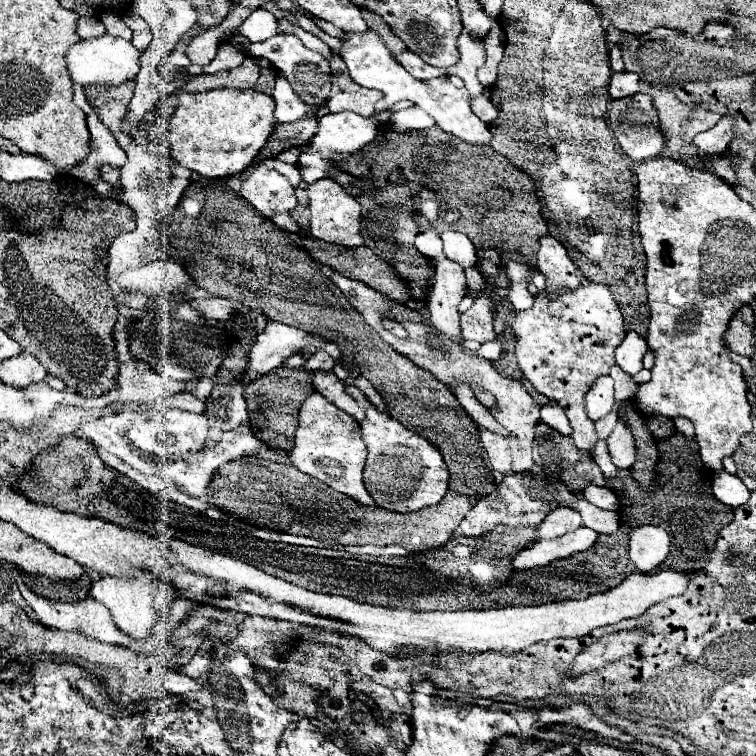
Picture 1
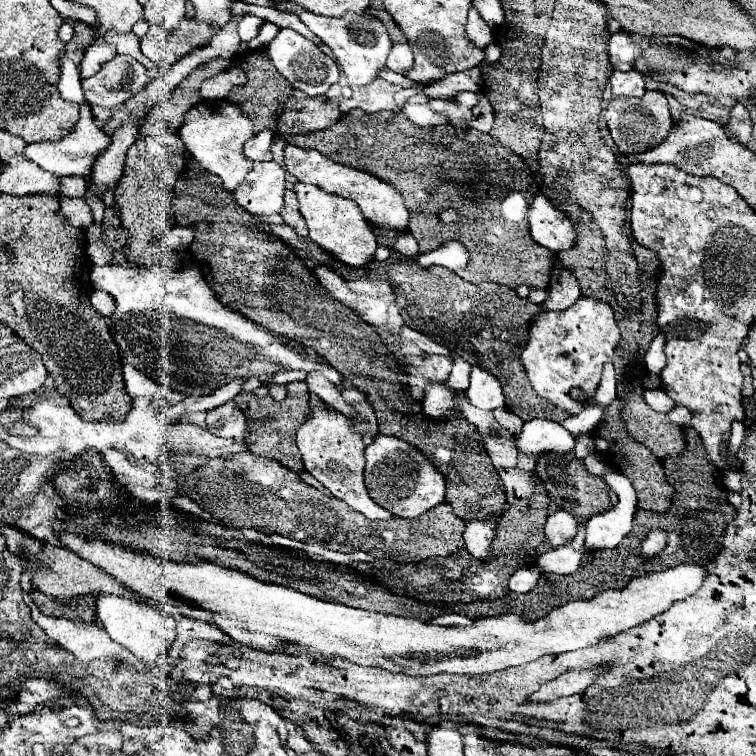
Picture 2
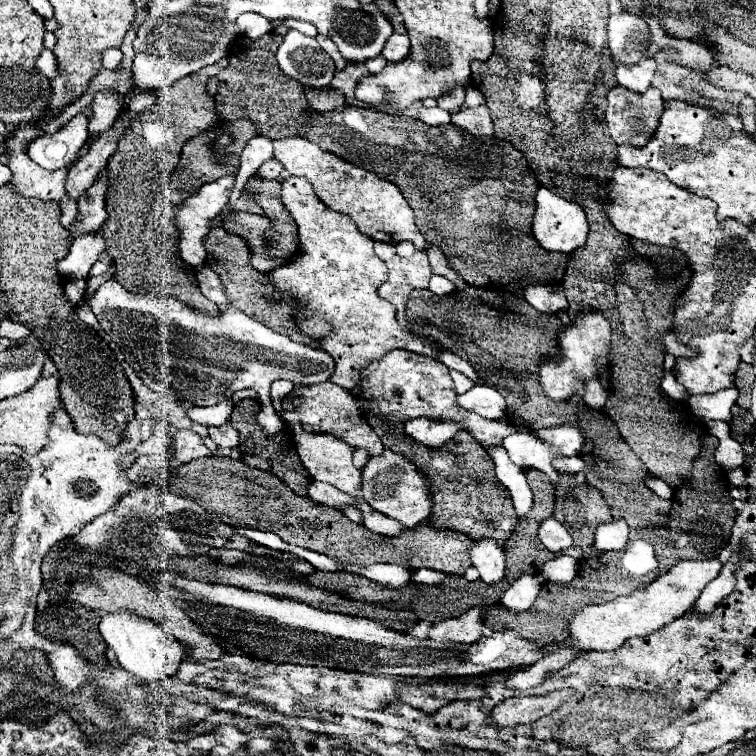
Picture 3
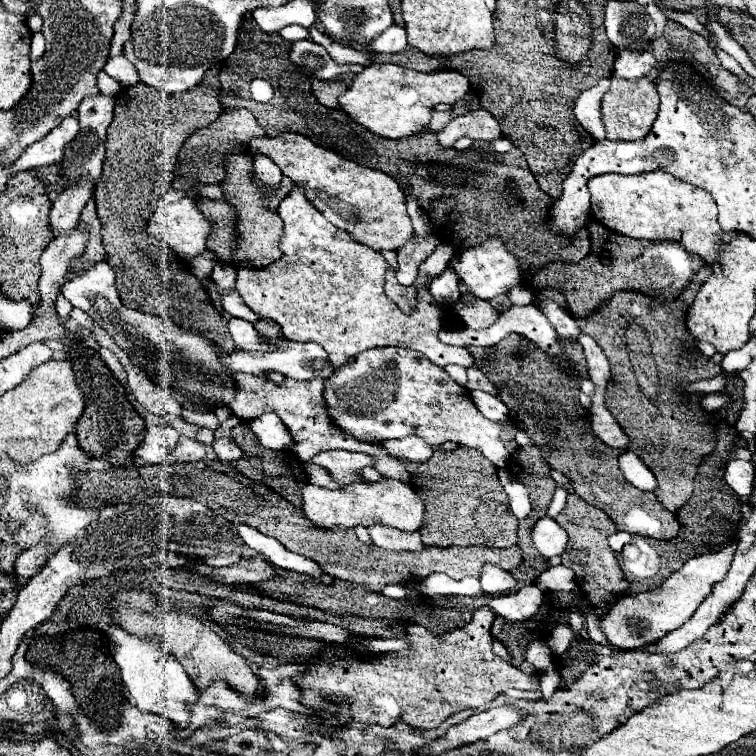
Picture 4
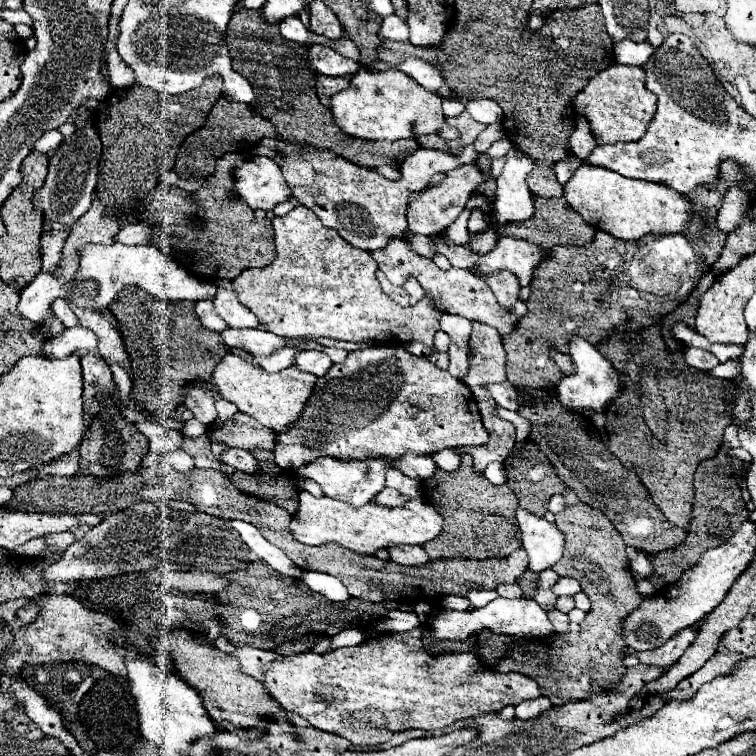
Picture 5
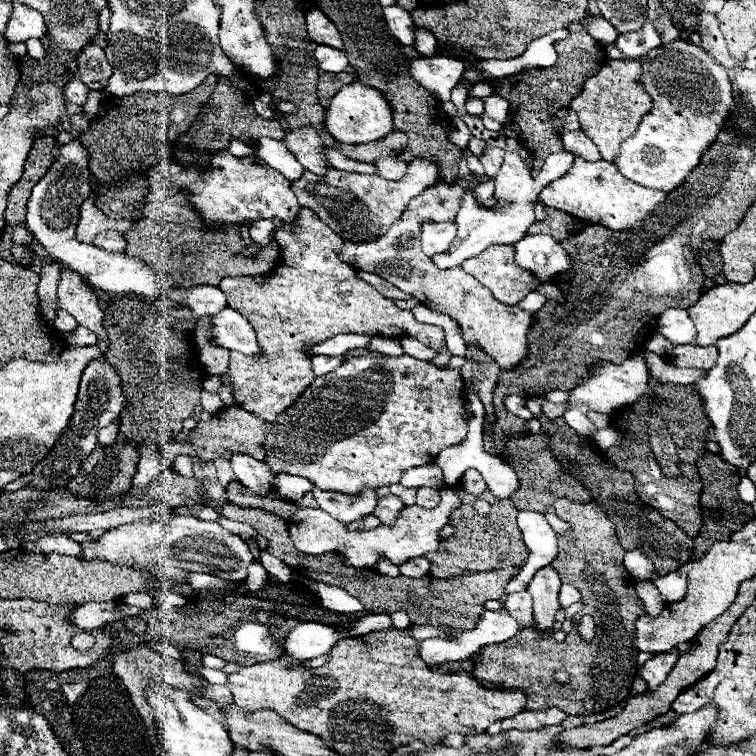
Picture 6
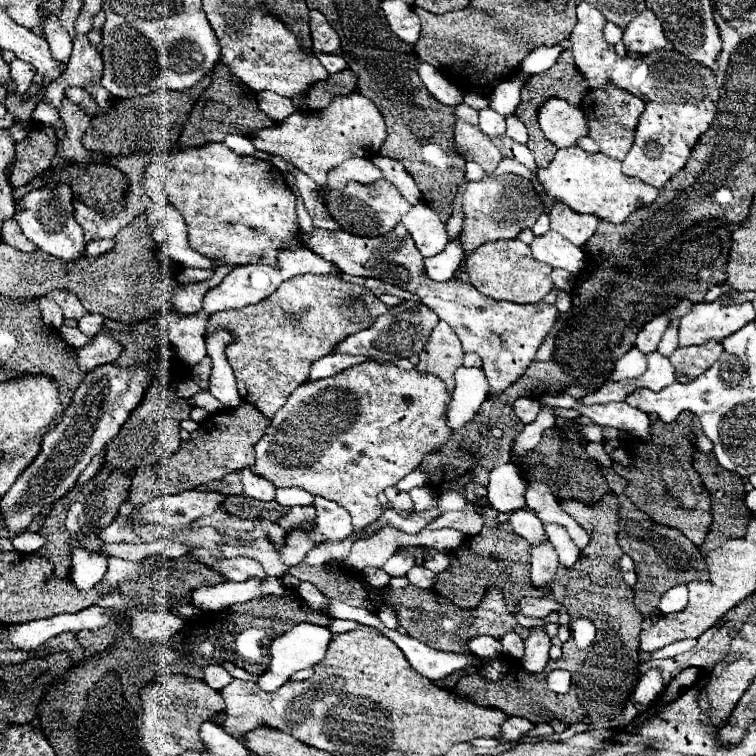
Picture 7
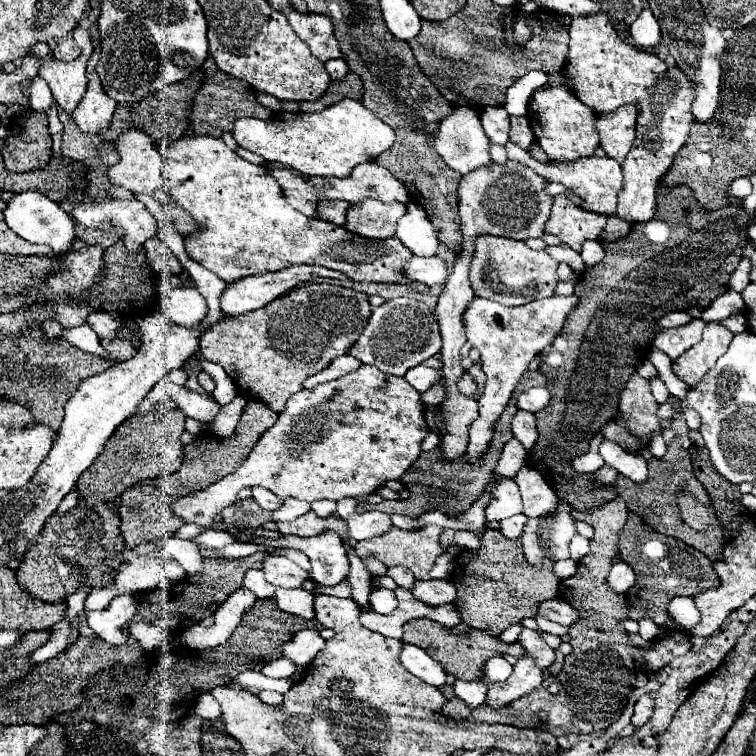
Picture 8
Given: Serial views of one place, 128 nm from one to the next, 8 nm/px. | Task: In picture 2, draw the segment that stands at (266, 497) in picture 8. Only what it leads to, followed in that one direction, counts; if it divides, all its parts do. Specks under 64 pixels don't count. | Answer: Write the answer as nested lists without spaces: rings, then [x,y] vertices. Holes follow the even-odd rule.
[[[226,402],[220,408],[214,408],[210,412],[206,412],[206,422],[208,422],[208,430],[214,436],[220,438],[232,438],[232,440],[240,440],[246,432],[246,418],[240,412],[240,408],[234,402]]]

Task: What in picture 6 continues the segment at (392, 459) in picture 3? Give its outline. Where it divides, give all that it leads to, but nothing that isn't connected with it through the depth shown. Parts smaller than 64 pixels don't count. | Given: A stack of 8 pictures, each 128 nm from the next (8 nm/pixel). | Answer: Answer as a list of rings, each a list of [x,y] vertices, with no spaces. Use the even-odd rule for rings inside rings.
[[[442,488],[440,490],[440,504],[432,510],[420,508],[420,506],[406,506],[396,524],[392,528],[388,526],[378,526],[374,530],[368,532],[360,532],[360,530],[348,530],[348,526],[338,524],[338,520],[332,520],[332,516],[328,516],[326,512],[320,512],[320,508],[304,508],[298,510],[292,520],[288,520],[288,532],[292,538],[292,544],[298,552],[302,554],[310,554],[310,556],[320,556],[324,552],[340,552],[348,558],[348,562],[356,568],[374,568],[378,554],[384,554],[392,564],[400,566],[412,558],[424,556],[428,552],[436,552],[438,550],[438,530],[448,522],[450,514],[460,508],[460,496],[454,488]]]

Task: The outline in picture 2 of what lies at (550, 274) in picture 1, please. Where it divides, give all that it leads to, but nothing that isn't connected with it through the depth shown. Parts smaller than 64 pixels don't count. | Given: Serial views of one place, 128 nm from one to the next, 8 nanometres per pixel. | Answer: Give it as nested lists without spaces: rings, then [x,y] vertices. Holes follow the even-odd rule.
[[[538,192],[530,206],[530,234],[532,238],[548,250],[570,250],[578,242],[574,222],[550,204],[550,198],[544,192]],[[560,262],[554,264],[548,292],[550,292],[550,298],[548,298],[548,304],[544,304],[544,308],[554,310],[554,312],[562,312],[570,308],[580,298],[580,286],[576,278]]]

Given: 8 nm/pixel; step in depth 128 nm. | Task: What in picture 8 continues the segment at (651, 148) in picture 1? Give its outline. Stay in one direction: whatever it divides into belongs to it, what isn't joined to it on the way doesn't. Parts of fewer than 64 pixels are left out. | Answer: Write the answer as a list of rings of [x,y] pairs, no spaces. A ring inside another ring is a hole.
[[[626,104],[616,112],[598,114],[596,130],[600,134],[600,146],[606,156],[614,158],[618,164],[624,162],[626,154],[634,144],[634,126],[636,126],[636,108]]]

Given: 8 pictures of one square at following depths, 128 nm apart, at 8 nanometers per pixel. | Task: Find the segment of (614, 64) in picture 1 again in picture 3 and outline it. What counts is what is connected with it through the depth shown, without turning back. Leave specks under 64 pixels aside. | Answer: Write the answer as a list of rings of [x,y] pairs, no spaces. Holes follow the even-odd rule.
[[[628,12],[610,14],[608,38],[616,64],[636,64],[647,59],[649,27],[640,16]]]

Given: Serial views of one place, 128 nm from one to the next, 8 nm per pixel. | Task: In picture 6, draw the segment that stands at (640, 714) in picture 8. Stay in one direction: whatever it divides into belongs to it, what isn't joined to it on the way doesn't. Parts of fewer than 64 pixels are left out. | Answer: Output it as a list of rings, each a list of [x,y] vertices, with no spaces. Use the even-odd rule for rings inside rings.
[[[672,652],[672,654],[658,654],[656,658],[648,660],[642,666],[640,676],[646,680],[648,692],[656,692],[656,688],[666,680],[666,676],[670,674],[670,670],[674,668],[676,660],[678,660],[676,652]]]

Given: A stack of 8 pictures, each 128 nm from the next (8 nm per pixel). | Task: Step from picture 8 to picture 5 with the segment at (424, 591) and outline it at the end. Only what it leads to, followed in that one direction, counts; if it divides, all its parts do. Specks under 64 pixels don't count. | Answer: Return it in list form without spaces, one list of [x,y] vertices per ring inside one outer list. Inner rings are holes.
[[[404,546],[404,548],[390,548],[390,558],[400,566],[424,566],[430,558],[422,548],[416,546]]]

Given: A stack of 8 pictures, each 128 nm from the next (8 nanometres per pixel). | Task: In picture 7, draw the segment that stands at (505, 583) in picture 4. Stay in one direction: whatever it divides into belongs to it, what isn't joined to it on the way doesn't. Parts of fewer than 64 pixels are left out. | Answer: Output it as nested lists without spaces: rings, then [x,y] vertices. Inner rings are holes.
[[[546,596],[546,598],[524,598],[524,600],[520,600],[518,612],[524,614],[524,616],[546,618],[552,612],[560,612],[560,608],[562,606],[552,596]]]

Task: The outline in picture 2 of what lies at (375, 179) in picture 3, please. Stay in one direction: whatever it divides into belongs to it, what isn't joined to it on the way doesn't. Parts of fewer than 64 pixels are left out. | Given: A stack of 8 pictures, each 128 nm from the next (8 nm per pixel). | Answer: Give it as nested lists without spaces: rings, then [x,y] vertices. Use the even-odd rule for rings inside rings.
[[[294,144],[284,146],[284,164],[286,164],[286,170],[298,182],[314,184],[314,186],[322,188],[328,194],[336,194],[336,196],[354,200],[358,204],[360,212],[364,214],[364,218],[372,226],[388,228],[388,230],[396,230],[396,232],[406,232],[408,230],[408,218],[410,216],[408,216],[408,210],[406,210],[406,204],[404,204],[402,196],[390,184],[382,182],[380,178],[376,178],[376,176],[372,176],[368,172],[362,172],[362,170],[332,162],[330,158],[326,158],[318,150],[300,148],[300,146],[294,146]]]

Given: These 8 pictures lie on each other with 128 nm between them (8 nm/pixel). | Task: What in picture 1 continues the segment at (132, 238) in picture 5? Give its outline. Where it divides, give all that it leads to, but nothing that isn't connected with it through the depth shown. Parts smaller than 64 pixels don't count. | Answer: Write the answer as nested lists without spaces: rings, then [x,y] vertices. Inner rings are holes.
[[[220,88],[212,92],[202,92],[202,94],[178,94],[178,100],[180,104],[174,116],[170,118],[168,126],[164,128],[164,140],[170,144],[176,162],[204,176],[212,176],[212,178],[240,176],[250,166],[250,162],[258,156],[260,148],[266,144],[268,136],[274,130],[274,124],[272,124],[274,122],[274,100],[272,96],[264,92]]]

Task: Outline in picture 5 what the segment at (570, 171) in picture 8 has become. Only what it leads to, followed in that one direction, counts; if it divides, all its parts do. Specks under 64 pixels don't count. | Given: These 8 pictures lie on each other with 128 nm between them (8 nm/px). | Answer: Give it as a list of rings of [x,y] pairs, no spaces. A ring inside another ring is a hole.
[[[582,164],[572,178],[564,184],[564,198],[568,206],[578,212],[592,228],[604,230],[622,240],[636,240],[644,234],[668,234],[684,232],[690,228],[692,204],[684,200],[684,194],[672,192],[662,184],[652,184],[644,180],[632,180],[620,176],[602,166]]]

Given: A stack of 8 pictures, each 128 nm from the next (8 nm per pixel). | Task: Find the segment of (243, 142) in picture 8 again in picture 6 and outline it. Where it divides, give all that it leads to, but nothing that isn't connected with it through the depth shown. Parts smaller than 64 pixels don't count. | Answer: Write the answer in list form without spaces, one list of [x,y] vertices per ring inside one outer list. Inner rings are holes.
[[[352,82],[344,86],[330,102],[326,118],[324,118],[326,132],[340,144],[366,144],[384,138],[390,134],[392,128],[392,110],[388,108],[386,98],[382,92],[370,86],[362,86],[360,82]],[[288,128],[282,142],[308,172],[314,172],[316,176],[326,174],[326,168],[330,166],[324,158],[328,146],[324,146],[320,134],[306,134],[306,128]]]

